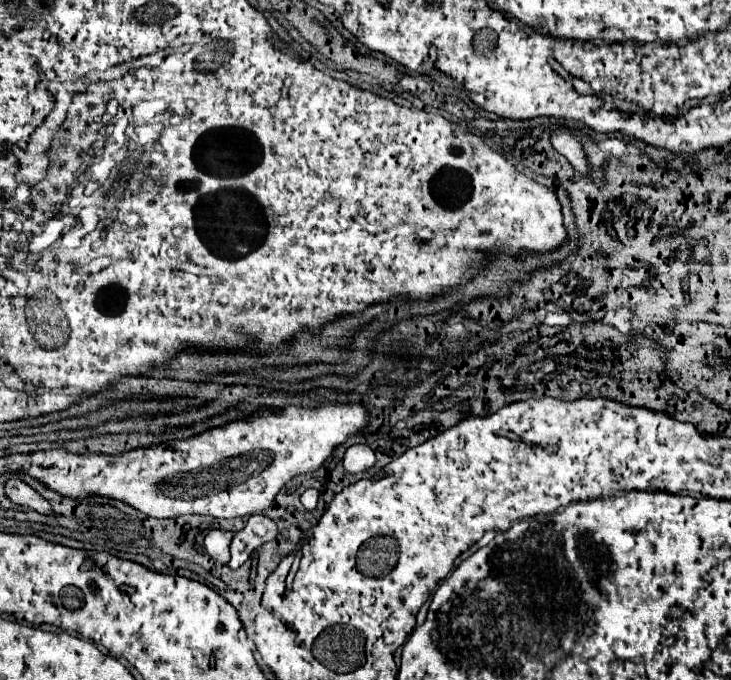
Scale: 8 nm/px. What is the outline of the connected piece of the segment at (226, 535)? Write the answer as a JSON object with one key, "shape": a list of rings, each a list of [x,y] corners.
{"shape":[[[219,529],[209,531],[207,537],[205,537],[207,553],[219,563],[229,563],[229,559],[231,559],[231,555],[229,555],[231,537],[233,537],[231,531],[219,531]]]}

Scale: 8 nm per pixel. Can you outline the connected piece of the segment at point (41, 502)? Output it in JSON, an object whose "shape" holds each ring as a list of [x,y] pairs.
{"shape":[[[9,479],[5,485],[5,495],[17,503],[17,505],[31,505],[37,513],[41,515],[49,515],[55,517],[55,511],[51,509],[49,501],[45,501],[37,491],[33,491],[27,483],[19,481],[19,479]]]}

